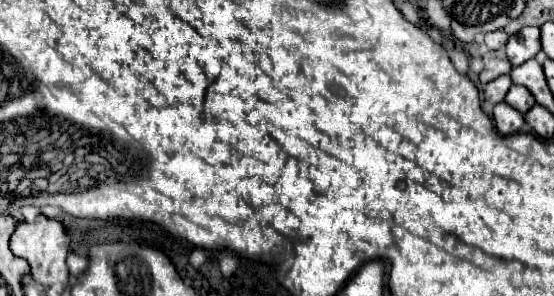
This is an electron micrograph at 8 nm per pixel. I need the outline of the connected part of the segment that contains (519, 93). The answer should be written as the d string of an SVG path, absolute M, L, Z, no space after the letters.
M512 86L510 90L508 90L508 94L506 94L506 98L504 98L512 108L516 108L518 112L522 112L522 114L526 114L534 104L536 104L536 100L532 98L532 94L524 88L524 86Z

